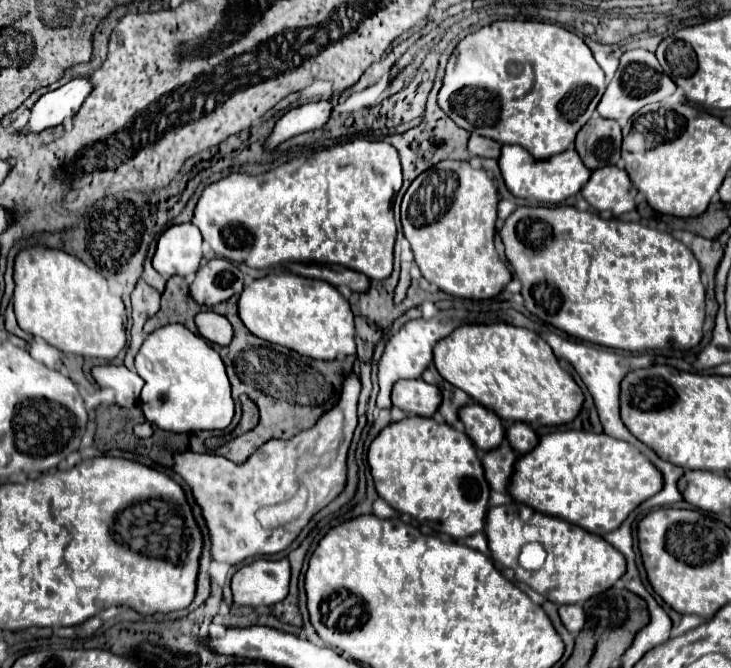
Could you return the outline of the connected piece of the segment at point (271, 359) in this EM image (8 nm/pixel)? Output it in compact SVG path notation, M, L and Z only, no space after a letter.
M237 295L221 303L221 313L231 321L235 337L229 347L221 347L219 355L227 367L227 377L233 385L233 391L245 393L259 407L261 435L243 435L239 437L243 443L225 443L221 449L217 449L217 453L225 455L233 463L245 463L263 443L271 439L291 439L299 431L313 427L315 421L337 403L345 371L341 361L315 361L311 357L301 357L291 349L251 335L237 315Z

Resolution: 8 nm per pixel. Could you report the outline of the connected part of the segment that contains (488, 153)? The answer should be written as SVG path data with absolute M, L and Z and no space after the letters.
M471 135L469 137L469 145L467 145L471 155L479 155L479 157L499 157L499 149L501 145L493 139L485 139L481 135Z

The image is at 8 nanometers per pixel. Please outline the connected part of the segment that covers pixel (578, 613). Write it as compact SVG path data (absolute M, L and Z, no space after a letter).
M561 605L559 617L561 617L565 629L573 635L577 635L585 625L585 613L583 613L581 605Z

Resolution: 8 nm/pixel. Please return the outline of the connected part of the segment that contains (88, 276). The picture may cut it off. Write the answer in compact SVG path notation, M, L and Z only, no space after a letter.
M43 245L25 247L15 257L15 315L17 323L23 331L37 335L45 339L49 345L61 349L63 353L75 353L75 355L89 355L111 361L117 357L117 353L125 347L125 303L119 295L113 295L109 291L107 279L97 273L91 267L85 267L81 259L77 259L71 253L65 253L61 249L49 249Z

